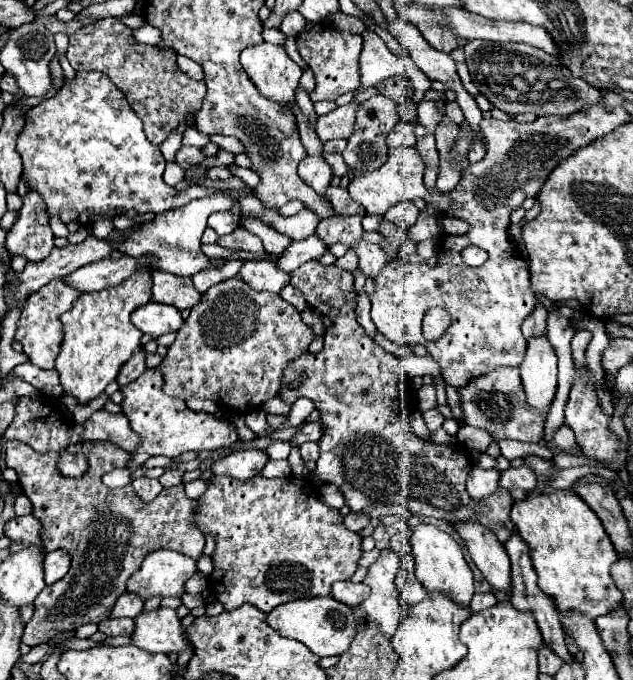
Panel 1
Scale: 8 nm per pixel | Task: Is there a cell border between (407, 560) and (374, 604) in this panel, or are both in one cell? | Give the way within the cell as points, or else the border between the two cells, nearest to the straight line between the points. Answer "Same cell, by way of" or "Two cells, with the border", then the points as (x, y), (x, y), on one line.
Two cells, with the border (398, 591), (396, 578), (401, 566), (400, 555)

